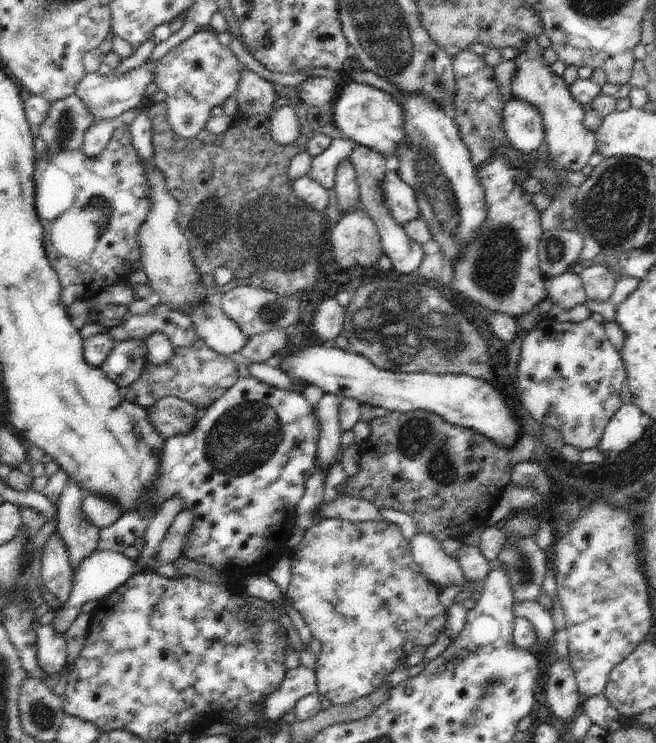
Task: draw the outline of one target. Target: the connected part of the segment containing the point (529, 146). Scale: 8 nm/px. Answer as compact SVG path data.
M509 100L505 104L501 132L505 136L505 144L525 156L533 156L545 140L543 120L539 112L535 110L535 106L521 100Z

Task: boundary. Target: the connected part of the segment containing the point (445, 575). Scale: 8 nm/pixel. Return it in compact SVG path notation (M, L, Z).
M415 534L411 540L411 556L413 562L419 566L421 574L439 590L443 588L461 588L473 592L473 598L477 598L483 592L485 582L471 582L471 578L465 578L461 574L455 558L449 558L441 552L437 540L433 540L429 534Z

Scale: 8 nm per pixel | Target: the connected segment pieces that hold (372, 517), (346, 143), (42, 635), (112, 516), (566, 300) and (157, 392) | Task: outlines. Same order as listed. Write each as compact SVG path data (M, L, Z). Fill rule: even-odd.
M339 496L331 504L319 506L317 520L345 520L345 522L387 522L379 510L375 510L369 502L349 496Z
M335 134L335 140L319 156L313 158L311 170L307 174L311 178L315 178L319 184L323 184L323 188L327 188L327 190L333 188L337 166L343 164L345 160L349 160L353 150L355 150L355 144L351 140Z
M51 624L37 628L37 660L47 674L61 674L67 666L67 642Z
M89 494L83 502L79 502L79 506L81 506L85 518L89 518L89 522L93 526L97 526L99 530L117 522L119 516L123 514L123 510L117 506L115 500L111 500L107 496L99 496L99 494Z
M567 270L561 276L549 280L547 282L547 298L551 298L551 302L559 304L563 310L569 310L569 308L581 304L583 300L587 300L581 276Z
M195 340L193 346L175 350L169 364L143 370L143 374L129 386L129 392L125 394L125 398L131 404L141 406L143 410L147 410L155 400L165 398L165 396L175 396L193 406L209 408L217 398L221 398L239 380L237 366L239 364L233 356L219 356L217 352L209 350L201 340Z

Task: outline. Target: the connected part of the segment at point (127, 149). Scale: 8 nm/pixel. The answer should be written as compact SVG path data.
M119 126L101 156L89 160L81 154L81 150L59 152L55 156L45 156L35 162L33 170L35 182L35 210L41 208L41 220L45 220L45 228L49 228L49 236L53 236L53 224L69 212L69 208L85 206L89 212L97 212L97 240L93 252L83 258L83 288L81 288L81 260L69 258L53 258L53 268L61 272L61 284L69 290L71 296L91 300L99 294L99 290L109 288L111 284L119 284L127 280L127 272L131 272L131 264L139 260L139 246L135 242L135 234L139 224L145 220L149 212L149 188L139 164L139 158L131 146L129 126Z

